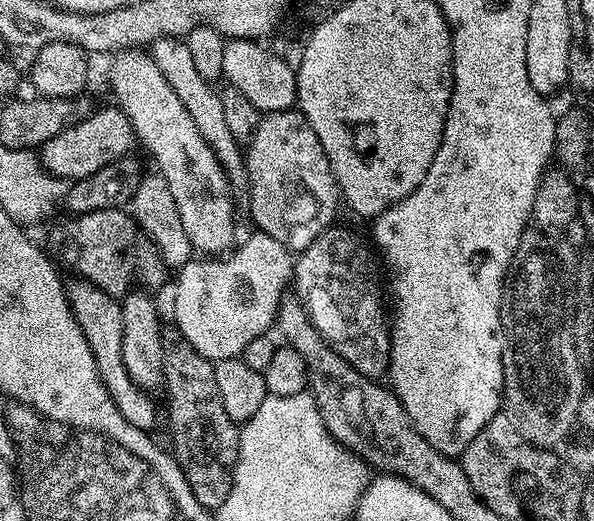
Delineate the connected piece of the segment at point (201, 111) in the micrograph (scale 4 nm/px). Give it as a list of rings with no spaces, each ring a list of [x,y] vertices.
[[[187,39],[155,40],[150,46],[150,54],[158,68],[162,70],[162,76],[166,78],[166,82],[170,82],[170,86],[174,86],[174,92],[178,94],[178,98],[182,98],[182,104],[190,110],[190,118],[194,118],[194,126],[198,126],[198,130],[202,134],[202,138],[206,138],[210,150],[214,150],[218,162],[224,167],[224,173],[232,182],[233,189],[243,189],[246,177],[241,141],[235,140],[226,126],[220,92],[212,89],[215,87],[209,81],[204,80],[202,74],[198,74],[197,68],[194,67],[194,58],[190,54]]]

